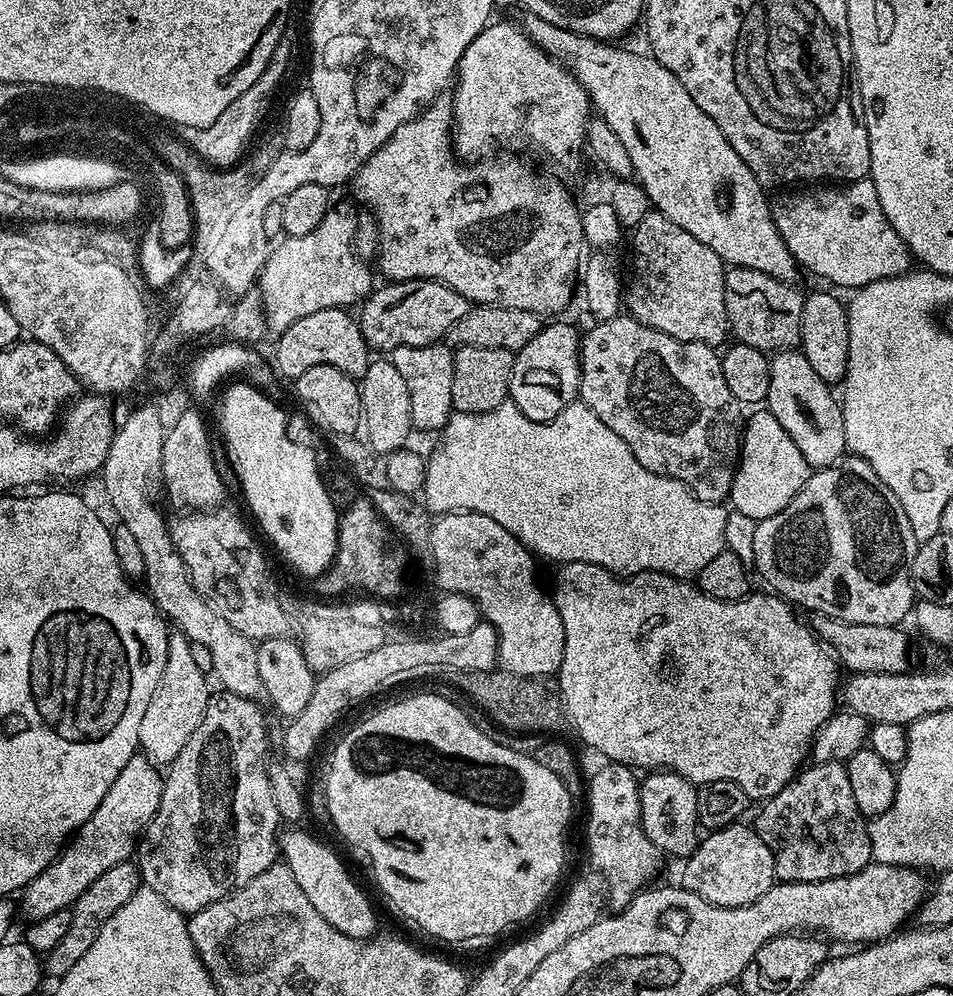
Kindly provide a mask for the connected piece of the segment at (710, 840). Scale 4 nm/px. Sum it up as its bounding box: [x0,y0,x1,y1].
[679,822,777,908]

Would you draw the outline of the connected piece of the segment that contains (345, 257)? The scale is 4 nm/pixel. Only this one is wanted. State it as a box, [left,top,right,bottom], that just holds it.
[258,207,373,337]

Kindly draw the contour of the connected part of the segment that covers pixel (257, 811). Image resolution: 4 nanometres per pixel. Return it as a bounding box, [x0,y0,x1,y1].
[138,690,282,914]

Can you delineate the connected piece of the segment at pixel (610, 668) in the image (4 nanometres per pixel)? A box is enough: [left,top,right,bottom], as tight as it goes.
[550,562,842,802]

